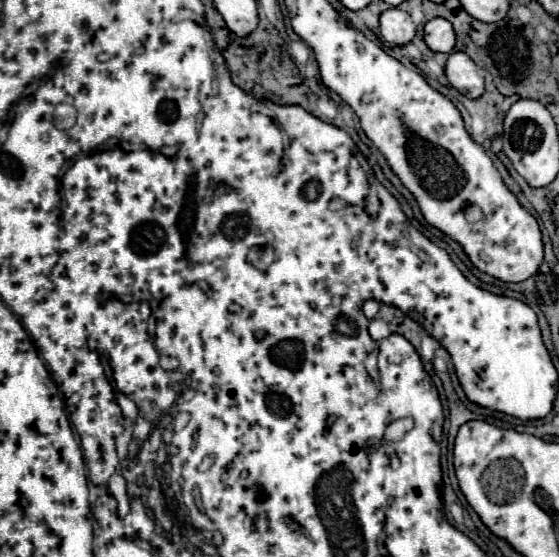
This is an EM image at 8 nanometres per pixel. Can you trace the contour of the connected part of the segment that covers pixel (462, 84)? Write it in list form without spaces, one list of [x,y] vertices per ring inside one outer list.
[[[455,52],[449,56],[445,74],[447,74],[449,84],[467,98],[479,98],[485,90],[485,80],[477,72],[475,62],[463,52]]]

